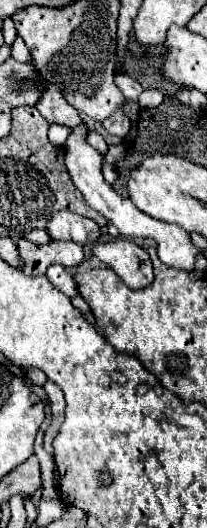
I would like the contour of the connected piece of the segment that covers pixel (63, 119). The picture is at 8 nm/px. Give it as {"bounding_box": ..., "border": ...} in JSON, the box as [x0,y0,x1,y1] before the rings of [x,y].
{"bounding_box":[35,84,83,128],"border":[[[51,84],[45,86],[35,108],[43,114],[49,124],[63,124],[67,128],[73,128],[77,126],[77,122],[83,122],[81,114],[73,110],[73,106],[67,106],[67,100],[61,98],[61,92]]]}

